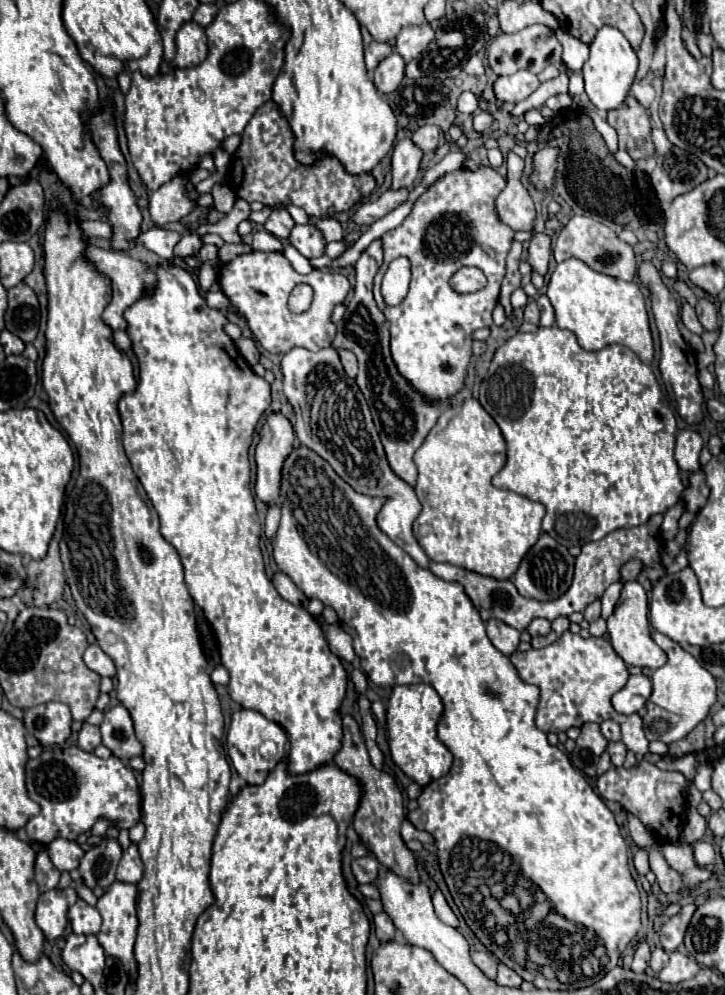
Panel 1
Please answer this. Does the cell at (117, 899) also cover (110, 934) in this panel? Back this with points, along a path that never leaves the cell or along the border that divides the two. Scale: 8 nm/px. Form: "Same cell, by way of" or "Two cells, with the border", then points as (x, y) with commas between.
Same cell, by way of (117, 916)

